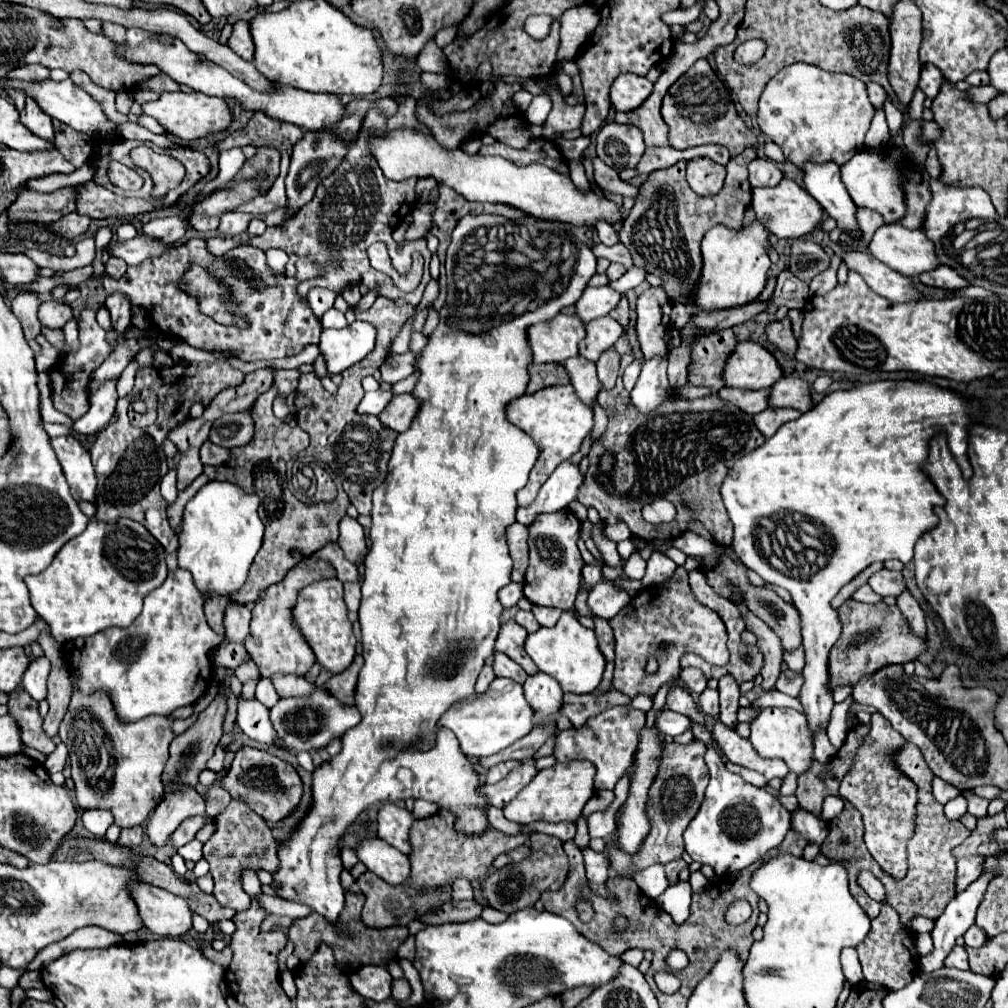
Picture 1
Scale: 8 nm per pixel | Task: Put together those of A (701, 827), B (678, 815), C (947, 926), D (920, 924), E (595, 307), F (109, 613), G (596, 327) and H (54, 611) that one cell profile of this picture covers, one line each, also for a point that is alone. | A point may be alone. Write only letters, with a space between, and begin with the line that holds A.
A
B
C
D
E
F H
G

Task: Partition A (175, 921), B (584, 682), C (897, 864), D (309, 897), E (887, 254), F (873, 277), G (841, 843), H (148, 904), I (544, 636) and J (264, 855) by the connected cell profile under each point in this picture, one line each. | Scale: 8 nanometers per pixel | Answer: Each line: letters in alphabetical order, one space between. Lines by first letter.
A H
B I
C
D
E
F
G
J

